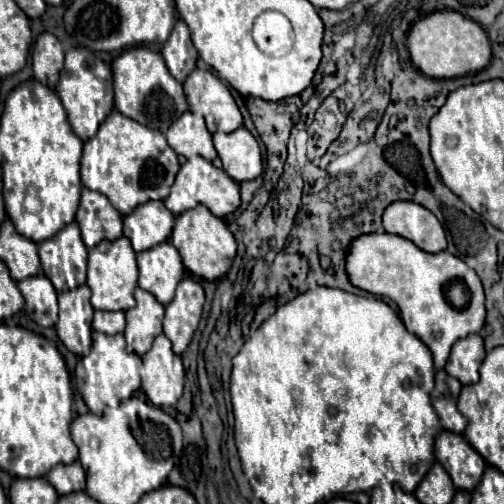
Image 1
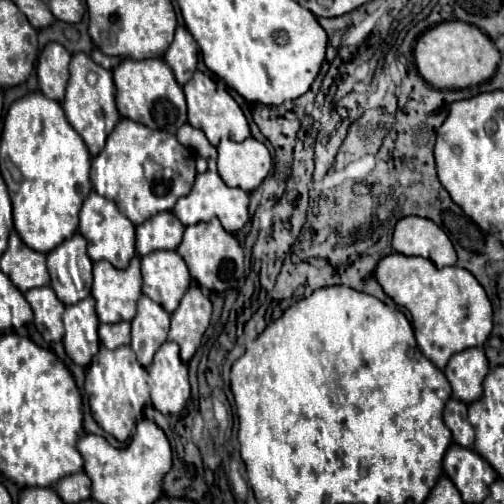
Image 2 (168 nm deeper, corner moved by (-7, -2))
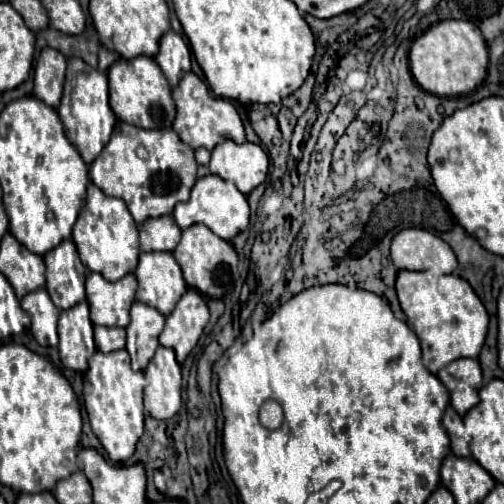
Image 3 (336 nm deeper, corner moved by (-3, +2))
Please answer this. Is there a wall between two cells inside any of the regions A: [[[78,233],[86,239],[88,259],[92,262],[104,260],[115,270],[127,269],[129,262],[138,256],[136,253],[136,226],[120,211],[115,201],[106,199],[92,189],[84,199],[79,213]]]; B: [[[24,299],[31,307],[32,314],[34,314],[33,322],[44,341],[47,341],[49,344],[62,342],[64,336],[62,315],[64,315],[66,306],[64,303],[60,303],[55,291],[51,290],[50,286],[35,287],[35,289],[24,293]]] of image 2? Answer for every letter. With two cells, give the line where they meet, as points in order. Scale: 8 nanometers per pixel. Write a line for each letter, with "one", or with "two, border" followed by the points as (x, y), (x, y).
A: one
B: one

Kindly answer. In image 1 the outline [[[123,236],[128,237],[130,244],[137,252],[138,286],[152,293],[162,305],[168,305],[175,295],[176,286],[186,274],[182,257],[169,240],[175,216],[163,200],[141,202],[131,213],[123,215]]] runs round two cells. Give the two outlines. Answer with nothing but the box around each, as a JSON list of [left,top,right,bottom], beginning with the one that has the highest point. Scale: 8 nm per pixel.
[[123,200,175,252],[137,240,186,305]]

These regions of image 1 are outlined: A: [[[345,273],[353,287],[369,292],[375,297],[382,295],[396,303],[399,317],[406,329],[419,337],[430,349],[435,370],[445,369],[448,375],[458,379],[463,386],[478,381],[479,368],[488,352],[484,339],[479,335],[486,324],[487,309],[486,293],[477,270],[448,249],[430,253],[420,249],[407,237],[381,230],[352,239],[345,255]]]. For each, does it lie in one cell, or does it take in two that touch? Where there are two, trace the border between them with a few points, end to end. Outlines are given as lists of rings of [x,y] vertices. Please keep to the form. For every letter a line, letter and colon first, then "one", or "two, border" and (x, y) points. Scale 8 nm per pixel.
A: two, border (478, 334), (470, 333), (460, 338), (451, 347), (443, 368)

